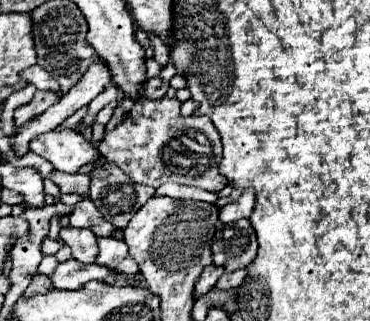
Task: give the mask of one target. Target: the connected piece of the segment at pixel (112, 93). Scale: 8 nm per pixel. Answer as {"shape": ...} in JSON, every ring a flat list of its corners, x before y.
{"shape":[[110,85,110,87,106,87,90,105,88,105,88,115,84,117,84,123,94,123,94,117,96,117,96,113,102,109,102,107,106,107,108,103,112,103,112,101,118,101,118,97,122,97,122,91,116,87,116,85]]}

